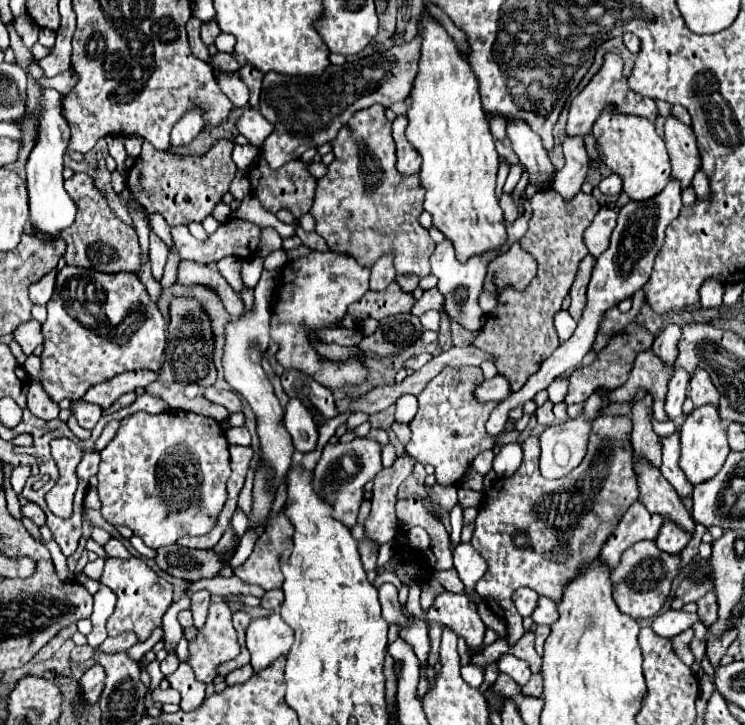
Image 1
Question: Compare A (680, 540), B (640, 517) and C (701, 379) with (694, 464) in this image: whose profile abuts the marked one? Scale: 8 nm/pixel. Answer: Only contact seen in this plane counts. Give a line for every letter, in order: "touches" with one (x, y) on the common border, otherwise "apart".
A: apart
B: apart
C: touches (707, 403)

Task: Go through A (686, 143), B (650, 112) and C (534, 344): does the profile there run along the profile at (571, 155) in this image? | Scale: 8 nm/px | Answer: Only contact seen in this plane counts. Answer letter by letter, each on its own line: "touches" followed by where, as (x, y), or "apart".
A: apart
B: touches (574, 135)
C: touches (562, 194)

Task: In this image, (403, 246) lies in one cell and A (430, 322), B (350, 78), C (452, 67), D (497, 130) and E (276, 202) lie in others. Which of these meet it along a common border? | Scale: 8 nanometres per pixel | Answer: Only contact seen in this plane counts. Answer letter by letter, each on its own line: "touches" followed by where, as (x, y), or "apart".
A: apart
B: touches (354, 114)
C: touches (423, 190)
D: apart
E: touches (313, 195)

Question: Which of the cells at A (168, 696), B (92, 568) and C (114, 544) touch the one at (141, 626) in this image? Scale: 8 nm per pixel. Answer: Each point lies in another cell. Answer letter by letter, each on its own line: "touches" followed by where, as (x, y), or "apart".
A: apart
B: touches (102, 570)
C: touches (121, 557)

